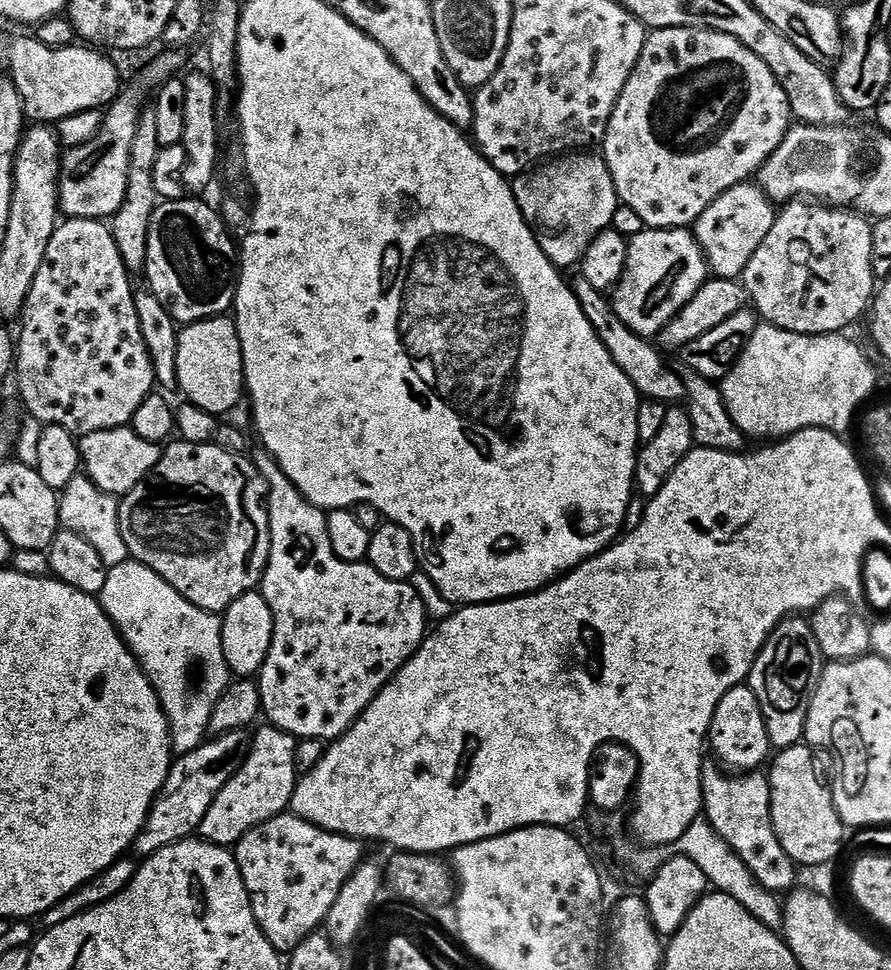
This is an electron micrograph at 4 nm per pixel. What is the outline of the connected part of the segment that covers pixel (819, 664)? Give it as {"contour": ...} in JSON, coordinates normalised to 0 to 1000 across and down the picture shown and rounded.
{"contour":[[[897,634],[887,635],[863,654],[837,705],[846,711],[855,728],[868,772],[886,771],[902,763],[909,724],[926,684],[925,675],[914,658],[911,644],[906,638]]]}

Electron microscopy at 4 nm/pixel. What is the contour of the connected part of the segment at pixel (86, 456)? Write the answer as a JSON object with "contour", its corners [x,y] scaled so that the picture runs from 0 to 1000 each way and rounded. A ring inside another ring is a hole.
{"contour":[[[144,439],[97,447],[89,451],[88,457],[92,482],[98,492],[110,505],[131,513],[138,513],[171,488],[182,465],[181,459],[155,452],[155,447],[150,447]]]}

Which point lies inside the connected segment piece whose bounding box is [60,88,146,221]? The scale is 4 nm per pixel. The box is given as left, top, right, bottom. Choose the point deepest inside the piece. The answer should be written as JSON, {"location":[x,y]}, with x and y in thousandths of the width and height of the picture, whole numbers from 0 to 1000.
{"location":[104,184]}

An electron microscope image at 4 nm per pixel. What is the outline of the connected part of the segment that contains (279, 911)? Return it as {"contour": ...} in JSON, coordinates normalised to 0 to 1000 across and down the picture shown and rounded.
{"contour":[[[327,839],[285,852],[263,872],[285,946],[310,980],[325,984],[367,949],[382,915],[410,886],[405,867],[375,860]]]}

